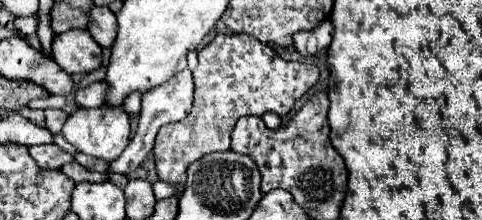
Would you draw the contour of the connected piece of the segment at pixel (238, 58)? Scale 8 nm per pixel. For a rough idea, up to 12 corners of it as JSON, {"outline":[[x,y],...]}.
{"outline":[[248,34],[198,52],[190,114],[154,142],[160,180],[230,148],[240,116],[286,116],[318,66]]}

